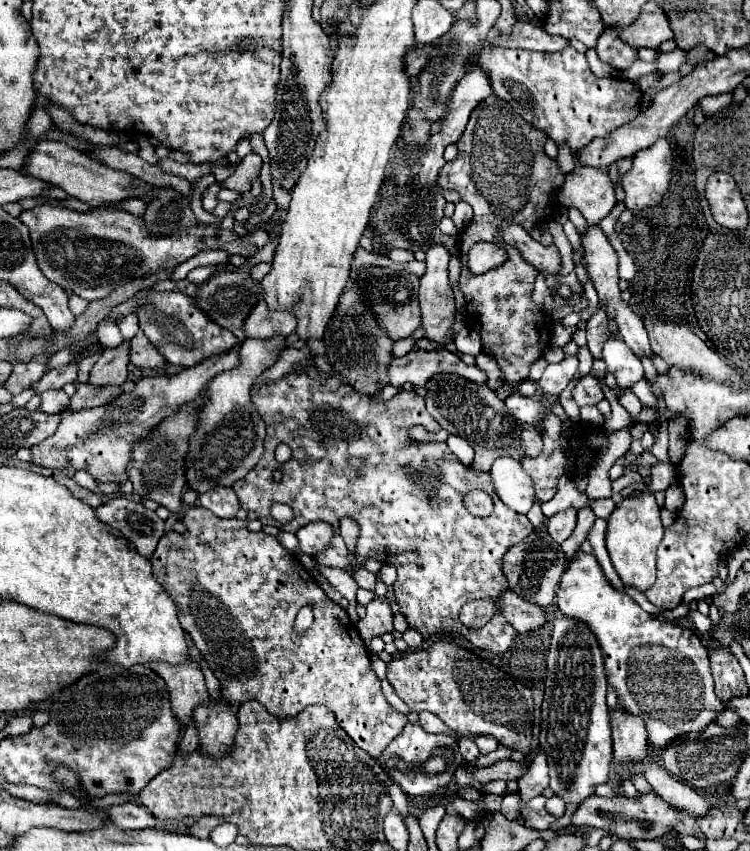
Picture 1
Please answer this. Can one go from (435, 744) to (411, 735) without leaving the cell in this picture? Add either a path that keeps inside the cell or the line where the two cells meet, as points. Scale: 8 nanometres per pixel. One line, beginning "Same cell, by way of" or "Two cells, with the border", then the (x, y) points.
Same cell, by way of (423, 741)

